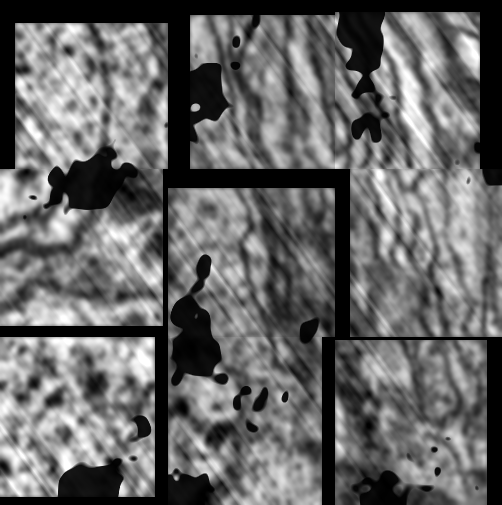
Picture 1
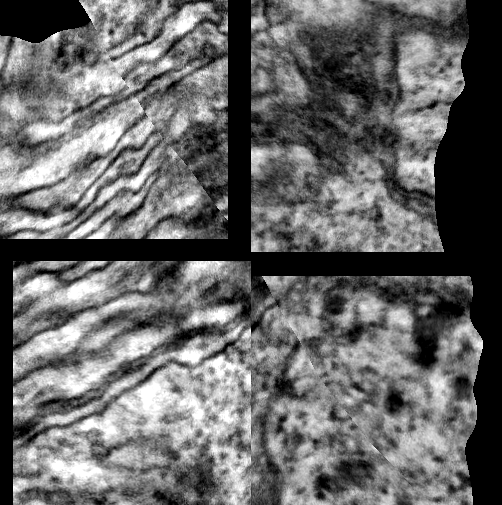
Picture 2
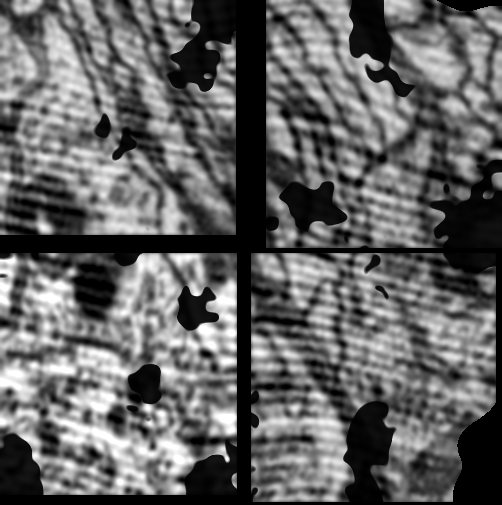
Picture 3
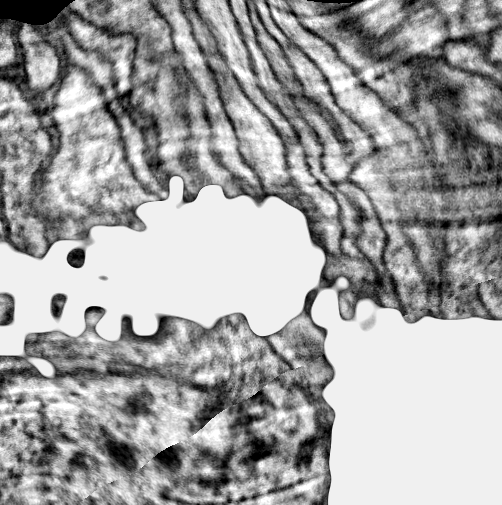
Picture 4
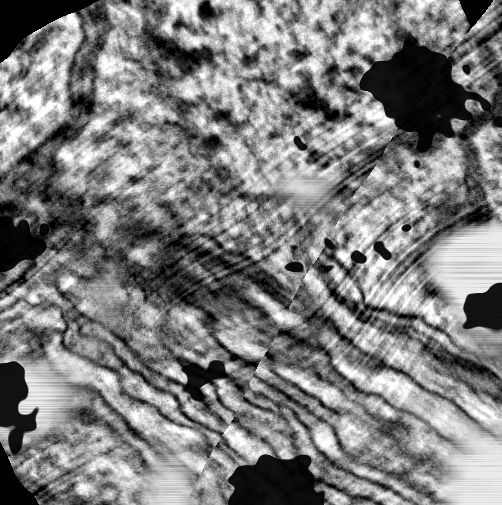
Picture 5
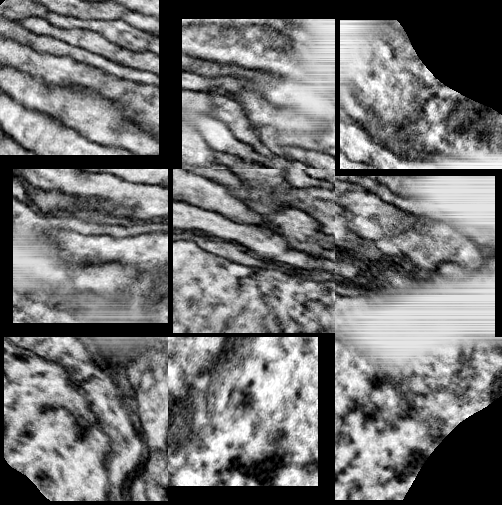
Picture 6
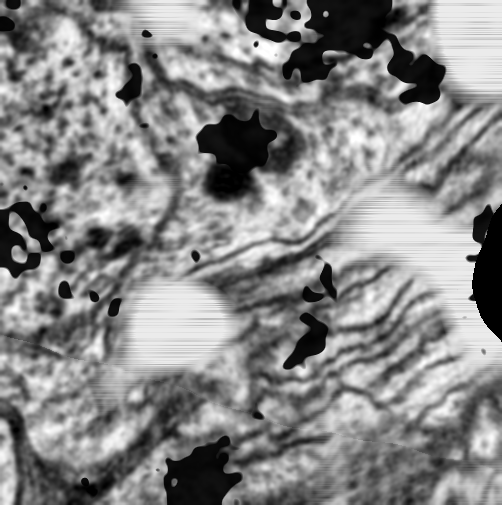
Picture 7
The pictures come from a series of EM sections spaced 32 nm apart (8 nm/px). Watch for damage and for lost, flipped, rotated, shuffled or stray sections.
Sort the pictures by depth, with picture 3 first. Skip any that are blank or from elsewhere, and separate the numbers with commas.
3, 7, 4, 1, 2, 5, 6

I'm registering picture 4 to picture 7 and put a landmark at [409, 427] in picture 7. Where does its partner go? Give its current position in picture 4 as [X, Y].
[406, 121]

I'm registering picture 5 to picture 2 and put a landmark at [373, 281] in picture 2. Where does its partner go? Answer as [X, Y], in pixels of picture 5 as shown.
[175, 124]

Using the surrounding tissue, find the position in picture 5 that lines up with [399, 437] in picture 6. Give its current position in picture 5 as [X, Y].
[199, 87]

